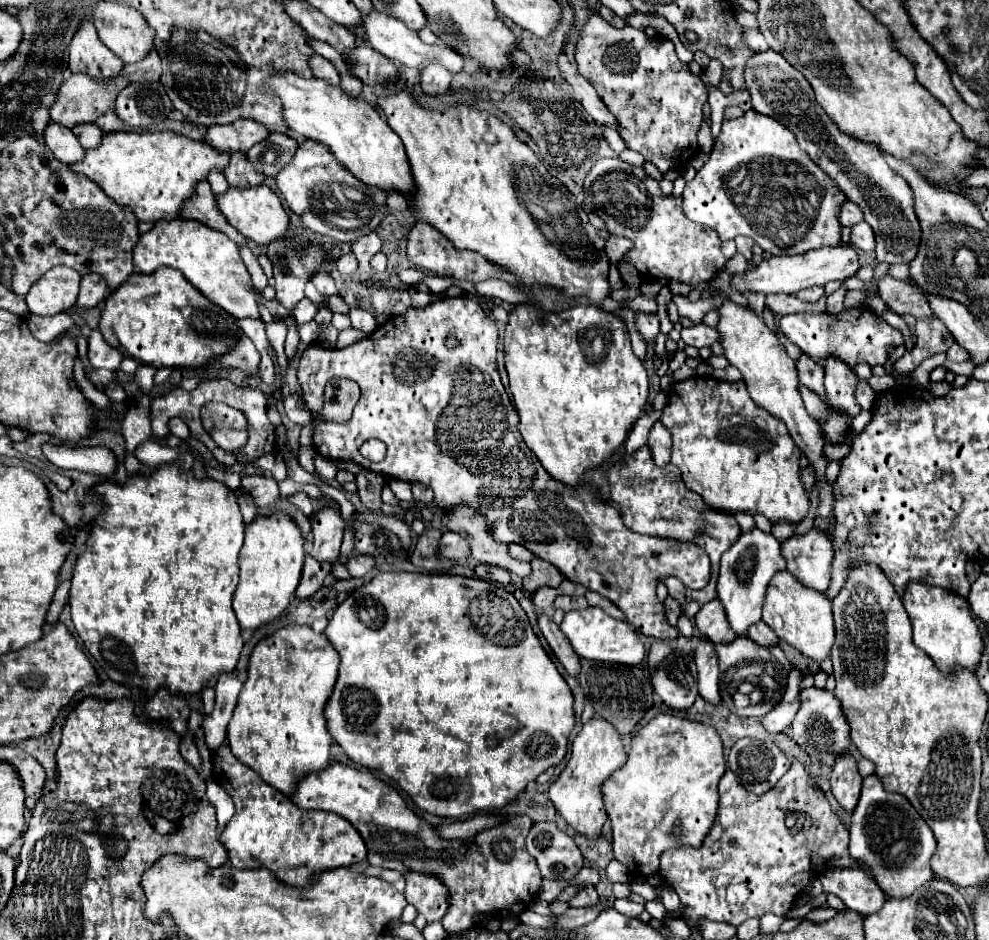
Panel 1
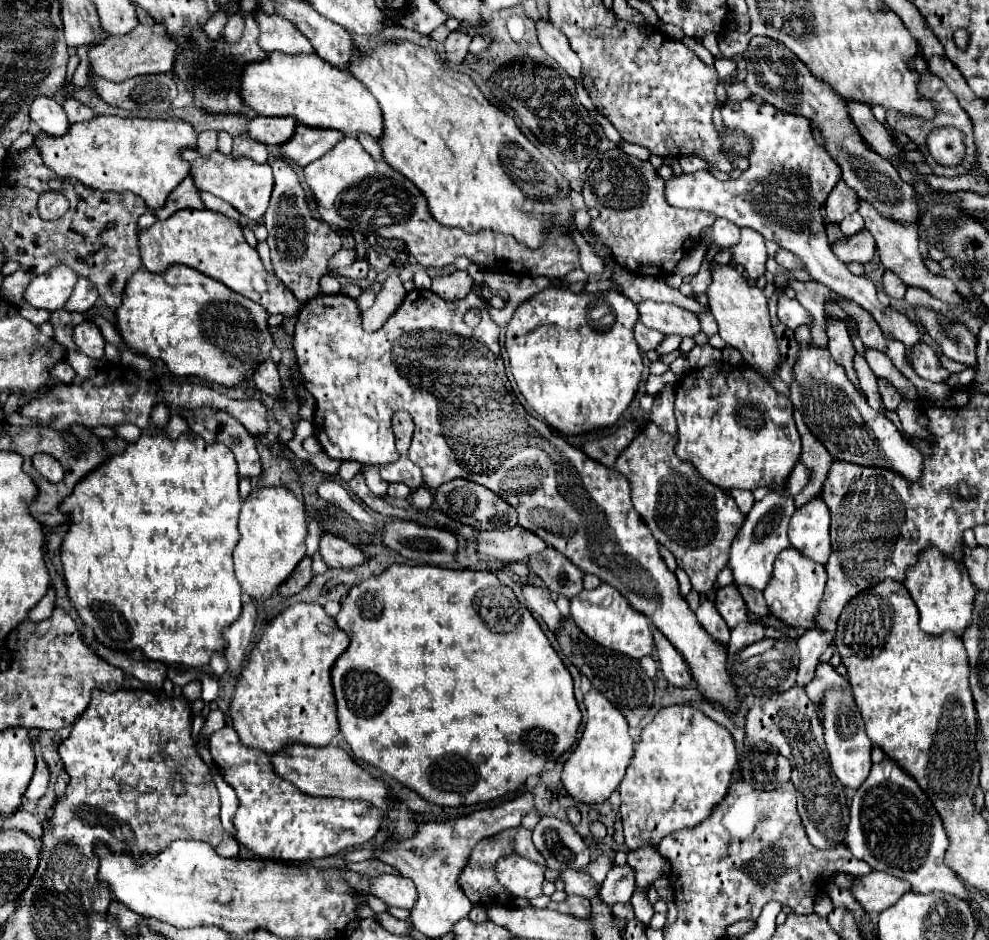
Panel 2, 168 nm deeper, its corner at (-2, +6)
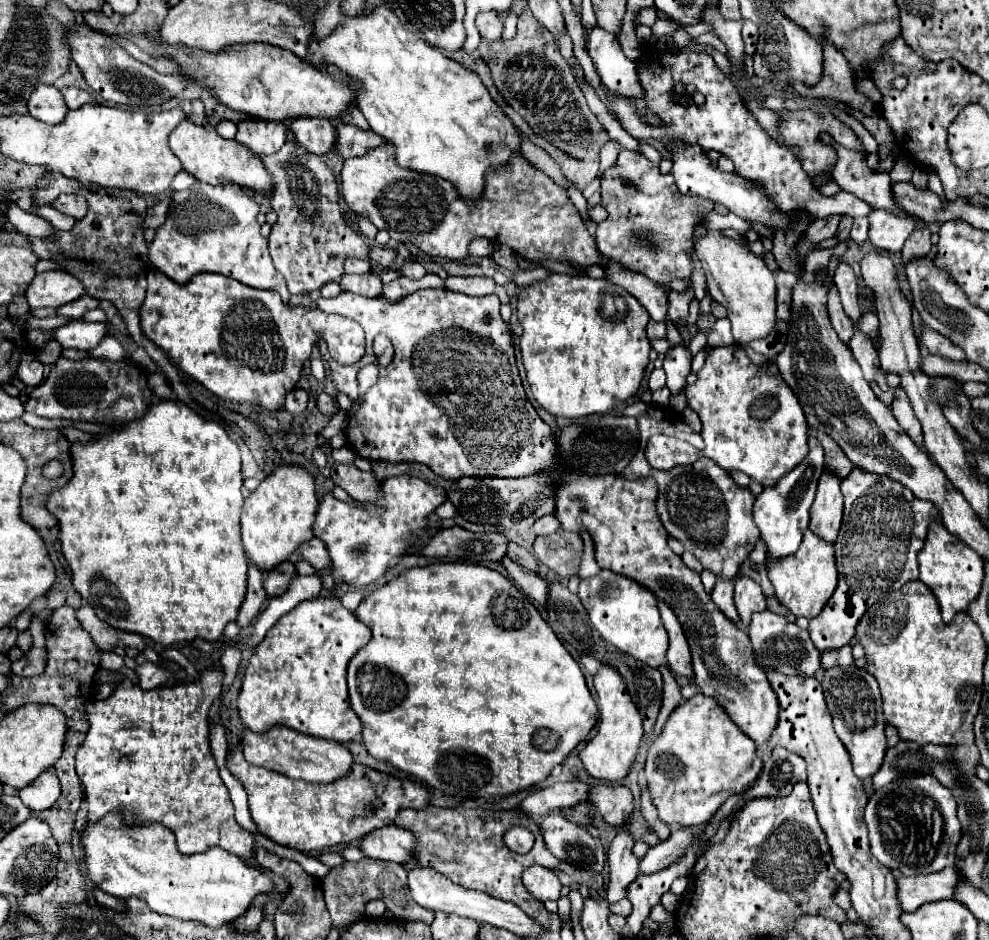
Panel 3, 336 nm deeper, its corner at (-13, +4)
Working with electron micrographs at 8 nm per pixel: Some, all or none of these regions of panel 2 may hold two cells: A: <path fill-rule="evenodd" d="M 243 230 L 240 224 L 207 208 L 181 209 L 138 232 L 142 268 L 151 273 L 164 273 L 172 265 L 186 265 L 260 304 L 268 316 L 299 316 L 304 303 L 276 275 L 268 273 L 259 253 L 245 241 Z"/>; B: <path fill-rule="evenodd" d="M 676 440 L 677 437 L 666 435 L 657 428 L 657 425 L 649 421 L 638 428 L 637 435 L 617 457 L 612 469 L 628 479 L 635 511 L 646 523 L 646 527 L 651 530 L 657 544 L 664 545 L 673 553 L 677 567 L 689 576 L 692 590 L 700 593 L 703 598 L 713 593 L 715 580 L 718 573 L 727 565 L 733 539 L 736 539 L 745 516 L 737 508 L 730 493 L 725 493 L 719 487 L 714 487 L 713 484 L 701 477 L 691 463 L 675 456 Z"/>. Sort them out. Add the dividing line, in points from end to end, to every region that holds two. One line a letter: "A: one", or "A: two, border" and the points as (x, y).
A: one
B: one

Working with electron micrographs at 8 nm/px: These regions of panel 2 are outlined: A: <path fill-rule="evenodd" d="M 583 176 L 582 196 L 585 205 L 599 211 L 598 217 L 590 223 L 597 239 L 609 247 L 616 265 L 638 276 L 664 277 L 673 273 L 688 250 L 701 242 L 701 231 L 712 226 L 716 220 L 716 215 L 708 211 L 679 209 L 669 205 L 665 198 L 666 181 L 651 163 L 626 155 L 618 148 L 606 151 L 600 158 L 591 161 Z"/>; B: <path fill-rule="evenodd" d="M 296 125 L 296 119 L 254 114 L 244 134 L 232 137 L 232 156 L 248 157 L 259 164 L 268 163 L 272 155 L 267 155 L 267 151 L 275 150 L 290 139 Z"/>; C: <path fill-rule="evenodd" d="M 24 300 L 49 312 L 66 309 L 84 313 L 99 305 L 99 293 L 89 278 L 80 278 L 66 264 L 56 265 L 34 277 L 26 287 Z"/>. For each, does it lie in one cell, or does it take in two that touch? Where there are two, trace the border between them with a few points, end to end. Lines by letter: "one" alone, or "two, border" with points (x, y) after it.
A: one
B: two, border (244, 134), (247, 133), (252, 138), (270, 147)
C: two, border (79, 277), (64, 304), (64, 308)

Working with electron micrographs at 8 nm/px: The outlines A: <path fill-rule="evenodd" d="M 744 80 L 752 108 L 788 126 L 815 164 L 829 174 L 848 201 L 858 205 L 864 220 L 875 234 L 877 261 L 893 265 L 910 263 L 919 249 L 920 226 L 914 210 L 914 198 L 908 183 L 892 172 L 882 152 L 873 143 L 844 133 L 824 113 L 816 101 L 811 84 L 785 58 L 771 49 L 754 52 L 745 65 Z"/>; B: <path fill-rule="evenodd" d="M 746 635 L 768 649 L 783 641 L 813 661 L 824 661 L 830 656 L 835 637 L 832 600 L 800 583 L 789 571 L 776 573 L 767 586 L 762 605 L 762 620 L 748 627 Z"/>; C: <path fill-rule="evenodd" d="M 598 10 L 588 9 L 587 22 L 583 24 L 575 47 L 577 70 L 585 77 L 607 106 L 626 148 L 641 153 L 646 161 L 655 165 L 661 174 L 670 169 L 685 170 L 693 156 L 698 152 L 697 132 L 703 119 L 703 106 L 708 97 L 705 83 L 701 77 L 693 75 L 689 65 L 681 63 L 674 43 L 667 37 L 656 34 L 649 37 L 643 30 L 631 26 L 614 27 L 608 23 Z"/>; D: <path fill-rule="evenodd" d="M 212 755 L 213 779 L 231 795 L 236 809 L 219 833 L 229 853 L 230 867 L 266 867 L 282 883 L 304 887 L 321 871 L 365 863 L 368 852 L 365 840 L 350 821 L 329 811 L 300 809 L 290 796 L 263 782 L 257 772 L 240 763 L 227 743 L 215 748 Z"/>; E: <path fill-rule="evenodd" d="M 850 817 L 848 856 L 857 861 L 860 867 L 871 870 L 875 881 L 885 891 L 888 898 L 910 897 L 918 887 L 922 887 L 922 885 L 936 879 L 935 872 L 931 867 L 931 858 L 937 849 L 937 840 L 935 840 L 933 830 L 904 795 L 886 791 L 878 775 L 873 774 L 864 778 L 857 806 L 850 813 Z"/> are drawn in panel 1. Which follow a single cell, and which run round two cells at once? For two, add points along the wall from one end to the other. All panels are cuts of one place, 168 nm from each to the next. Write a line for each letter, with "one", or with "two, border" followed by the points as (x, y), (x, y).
A: one
B: two, border (761, 620), (772, 630), (780, 640)
C: one
D: one
E: one

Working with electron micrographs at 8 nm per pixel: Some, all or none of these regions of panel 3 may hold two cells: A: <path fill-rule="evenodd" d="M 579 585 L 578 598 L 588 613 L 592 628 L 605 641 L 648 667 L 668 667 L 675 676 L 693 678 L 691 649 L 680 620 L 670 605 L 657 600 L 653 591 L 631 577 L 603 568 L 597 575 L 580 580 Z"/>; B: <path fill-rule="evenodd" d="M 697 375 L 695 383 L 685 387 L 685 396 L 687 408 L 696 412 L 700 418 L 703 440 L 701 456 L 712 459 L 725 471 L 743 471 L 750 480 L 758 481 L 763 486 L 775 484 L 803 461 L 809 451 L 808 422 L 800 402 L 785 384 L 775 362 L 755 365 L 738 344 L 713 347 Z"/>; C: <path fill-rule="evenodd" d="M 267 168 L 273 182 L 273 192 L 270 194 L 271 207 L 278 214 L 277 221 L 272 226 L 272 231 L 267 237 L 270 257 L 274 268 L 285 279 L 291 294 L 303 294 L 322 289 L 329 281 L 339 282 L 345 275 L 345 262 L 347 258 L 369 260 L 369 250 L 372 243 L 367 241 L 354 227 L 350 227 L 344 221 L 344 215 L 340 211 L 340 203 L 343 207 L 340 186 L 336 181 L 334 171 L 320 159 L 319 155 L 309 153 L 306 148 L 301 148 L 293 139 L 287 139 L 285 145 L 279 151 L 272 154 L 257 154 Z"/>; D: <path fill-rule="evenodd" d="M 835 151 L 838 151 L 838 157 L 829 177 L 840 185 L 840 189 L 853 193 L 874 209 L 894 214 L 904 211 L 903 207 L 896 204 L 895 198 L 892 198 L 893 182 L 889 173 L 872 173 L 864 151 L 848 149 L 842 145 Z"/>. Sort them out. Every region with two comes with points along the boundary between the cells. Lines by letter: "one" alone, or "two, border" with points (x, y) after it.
A: two, border (657, 600), (656, 605), (668, 635), (666, 649), (668, 666)
B: one
C: one
D: one

